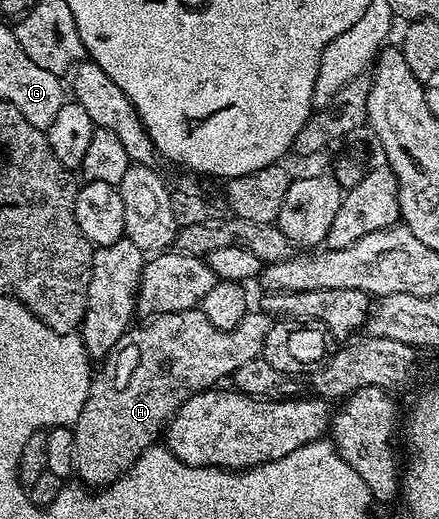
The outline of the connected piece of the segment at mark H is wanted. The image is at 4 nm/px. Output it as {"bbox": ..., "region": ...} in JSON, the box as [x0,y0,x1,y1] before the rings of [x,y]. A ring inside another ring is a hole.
{"bbox":[72,307,271,490],"region":[[[200,307],[183,310],[175,314],[152,317],[141,329],[130,327],[128,332],[115,342],[115,346],[104,357],[105,368],[96,369],[90,382],[89,397],[80,411],[77,423],[72,426],[74,434],[73,471],[82,485],[100,490],[112,484],[132,468],[133,463],[147,449],[154,447],[162,439],[166,424],[176,414],[179,406],[200,392],[210,391],[216,380],[232,377],[239,366],[258,359],[267,338],[271,320],[260,310],[246,311],[245,316],[231,330],[219,330],[201,313]]]}

